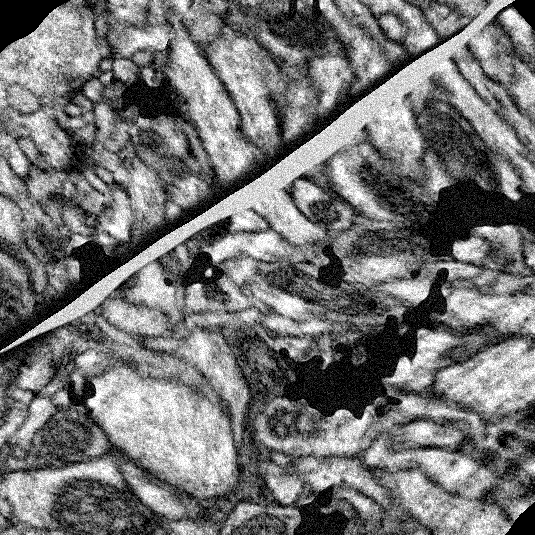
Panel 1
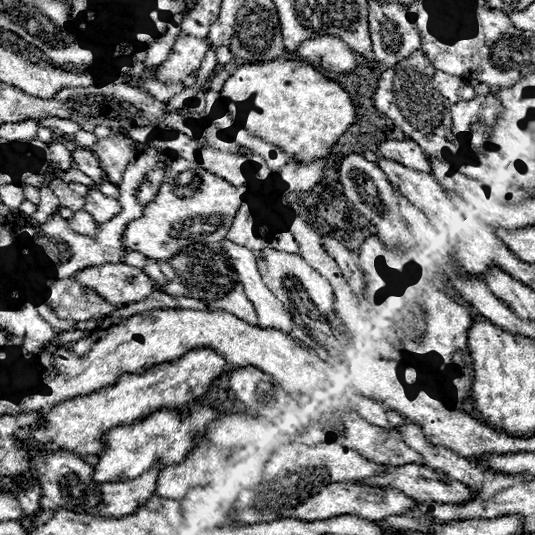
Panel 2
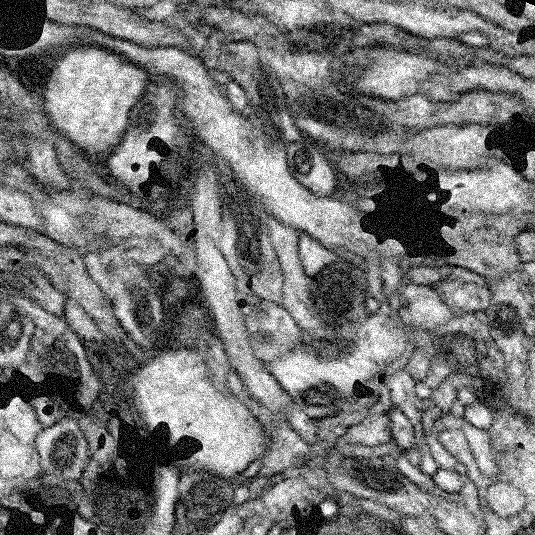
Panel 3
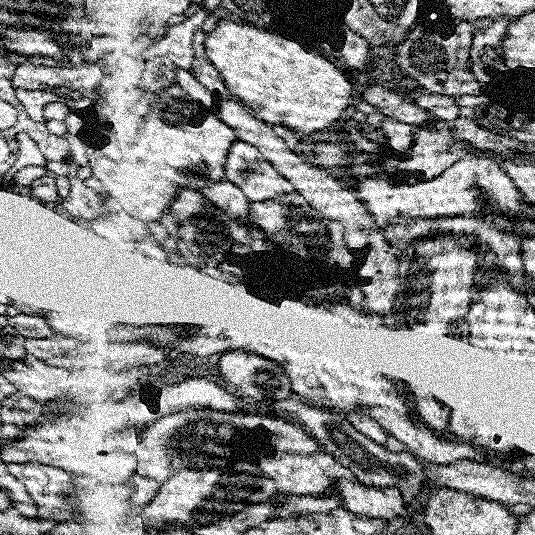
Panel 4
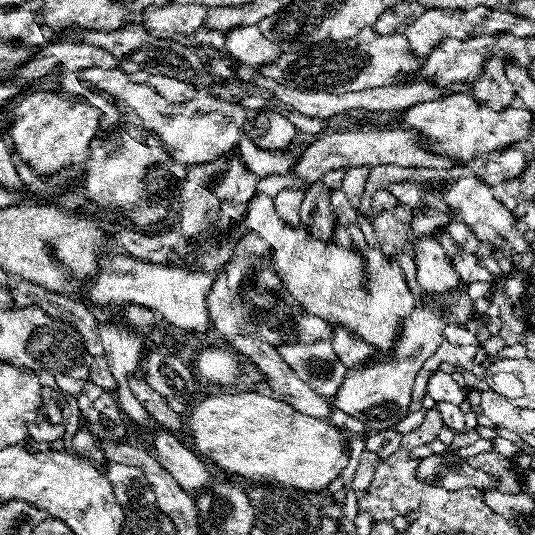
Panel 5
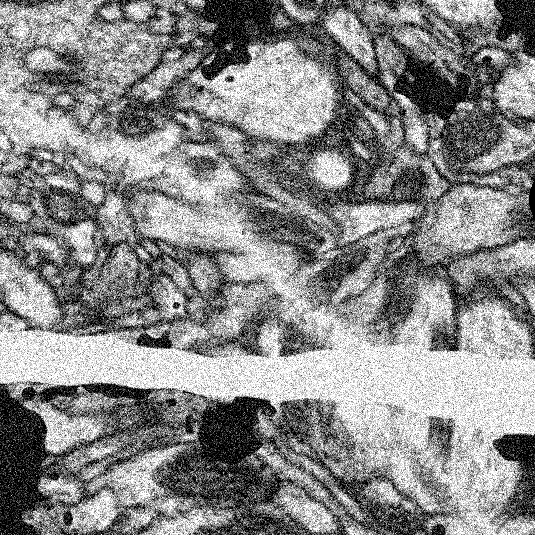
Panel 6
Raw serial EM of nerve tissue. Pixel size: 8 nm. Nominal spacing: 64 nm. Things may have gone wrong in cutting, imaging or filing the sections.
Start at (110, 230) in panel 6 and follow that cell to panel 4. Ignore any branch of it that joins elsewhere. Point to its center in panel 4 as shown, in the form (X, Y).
(185, 140)

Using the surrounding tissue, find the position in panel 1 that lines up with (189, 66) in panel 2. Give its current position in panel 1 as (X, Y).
(46, 366)

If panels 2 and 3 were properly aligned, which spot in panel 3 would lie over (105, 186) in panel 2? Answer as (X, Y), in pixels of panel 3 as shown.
(389, 401)

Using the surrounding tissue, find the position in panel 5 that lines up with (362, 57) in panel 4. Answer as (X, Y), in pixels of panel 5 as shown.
(167, 450)

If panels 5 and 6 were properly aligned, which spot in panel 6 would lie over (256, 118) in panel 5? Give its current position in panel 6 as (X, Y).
(300, 423)

